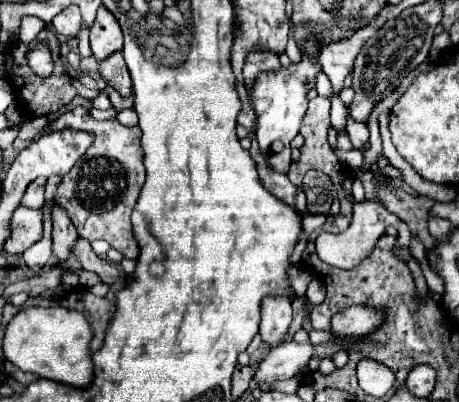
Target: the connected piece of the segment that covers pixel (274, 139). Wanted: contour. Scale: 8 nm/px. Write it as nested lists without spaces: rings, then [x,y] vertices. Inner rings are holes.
[[[319,54],[315,58],[303,56],[299,64],[281,68],[279,72],[259,74],[253,86],[253,106],[257,112],[257,142],[261,154],[267,158],[267,164],[281,174],[289,172],[291,166],[291,148],[289,142],[299,134],[301,120],[307,110],[307,90],[315,86],[315,76],[321,70]],[[315,60],[315,64],[313,64]]]

